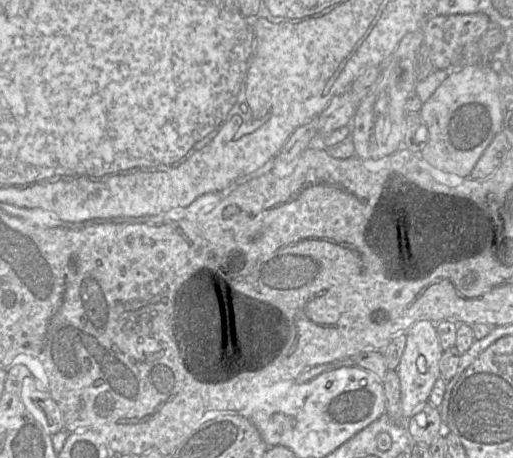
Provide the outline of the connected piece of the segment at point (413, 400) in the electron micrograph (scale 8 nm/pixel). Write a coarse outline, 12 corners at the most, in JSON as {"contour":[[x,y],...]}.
{"contour":[[436,323],[406,332],[396,370],[403,421],[429,401],[441,376]]}

